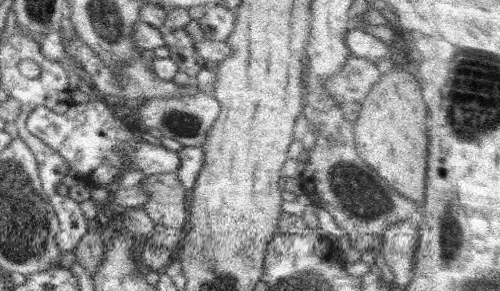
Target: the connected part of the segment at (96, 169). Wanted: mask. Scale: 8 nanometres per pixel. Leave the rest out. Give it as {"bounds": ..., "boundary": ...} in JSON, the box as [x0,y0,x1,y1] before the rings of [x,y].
{"bounds":[26,95,180,187],"boundary":[[[98,95],[86,104],[74,103],[64,113],[57,113],[43,105],[33,106],[26,122],[30,134],[58,152],[68,163],[68,168],[74,170],[82,181],[96,187],[101,184],[110,185],[119,174],[126,173],[128,168],[137,168],[147,176],[175,173],[180,166],[180,157],[176,151],[141,141],[136,133],[126,129],[116,110]]]}

